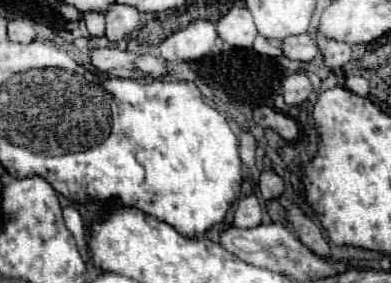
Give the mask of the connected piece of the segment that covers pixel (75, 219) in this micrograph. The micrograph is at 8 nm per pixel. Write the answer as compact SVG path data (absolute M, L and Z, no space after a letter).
M64 207L62 209L62 215L64 215L66 227L72 231L72 235L76 239L82 259L87 263L89 261L89 255L86 245L86 233L84 233L84 223L82 223L82 217L80 217L78 209L76 207Z

